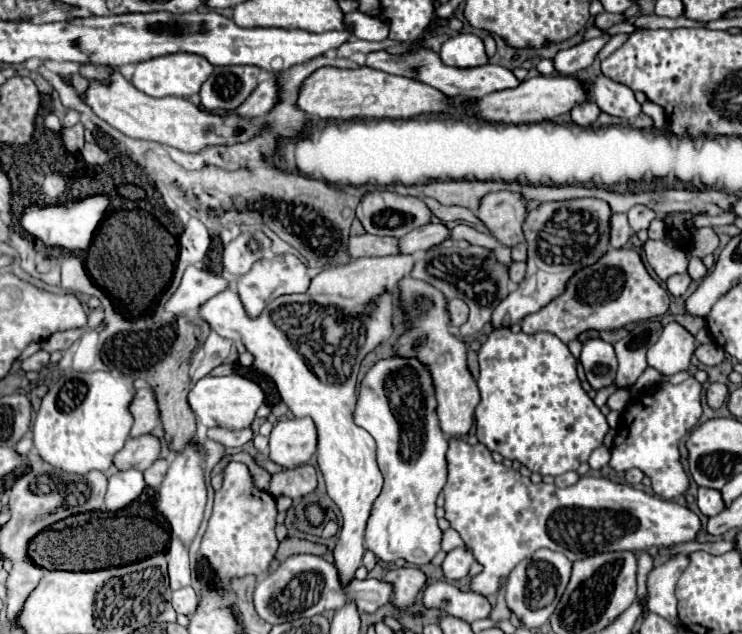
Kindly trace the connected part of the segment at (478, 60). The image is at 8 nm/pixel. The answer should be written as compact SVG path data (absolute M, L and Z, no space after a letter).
M460 33L456 37L450 37L442 49L440 57L446 65L454 67L480 67L488 63L488 55L484 51L484 43L478 35L466 35Z

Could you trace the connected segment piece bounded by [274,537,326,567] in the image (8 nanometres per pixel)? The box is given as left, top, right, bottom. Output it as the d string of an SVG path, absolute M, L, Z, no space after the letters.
M288 537L280 543L278 547L278 553L274 557L274 567L280 565L284 559L288 559L290 555L296 555L296 553L314 553L314 555L324 555L326 553L326 545L320 545L320 543L312 543L312 541L306 541L306 539L296 539L296 537Z

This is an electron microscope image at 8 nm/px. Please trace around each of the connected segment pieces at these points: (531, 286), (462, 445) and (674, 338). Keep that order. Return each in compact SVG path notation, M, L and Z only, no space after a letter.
M570 199L540 203L528 211L522 225L528 245L528 269L526 277L514 293L510 293L494 311L494 327L510 327L520 323L526 315L540 311L552 299L564 293L570 277L594 265L610 247L610 205L602 199Z
M450 437L446 461L448 461L448 483L442 489L446 497L444 503L446 519L460 533L468 549L474 553L476 561L484 565L484 571L472 577L472 591L480 595L496 593L500 583L510 575L516 563L520 563L540 547L560 551L570 561L580 561L596 553L644 551L648 547L668 547L668 545L688 543L694 541L702 531L700 517L692 513L688 507L678 505L674 501L660 499L656 495L648 495L630 485L618 485L610 479L580 477L576 485L566 489L560 489L556 485L546 485L546 483L536 485L528 477L522 477L512 467L504 467L502 463L496 463L490 451L486 449L486 445L482 443L468 445L460 437Z
M668 323L660 339L648 349L648 365L664 375L686 371L694 349L696 339L680 323Z

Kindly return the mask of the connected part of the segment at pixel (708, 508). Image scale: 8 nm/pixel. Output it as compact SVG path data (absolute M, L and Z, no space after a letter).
M700 487L698 489L698 507L704 515L712 517L712 515L718 515L726 505L724 505L724 499L722 499L720 491Z

